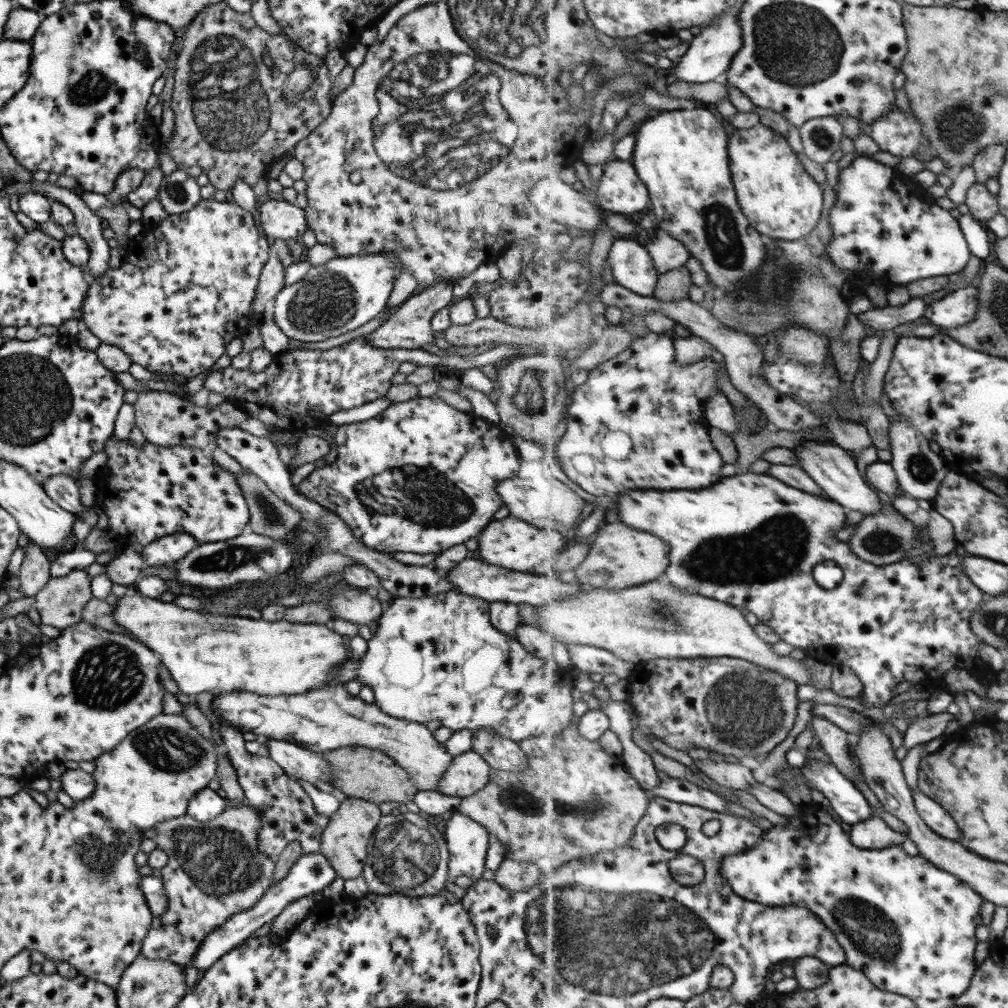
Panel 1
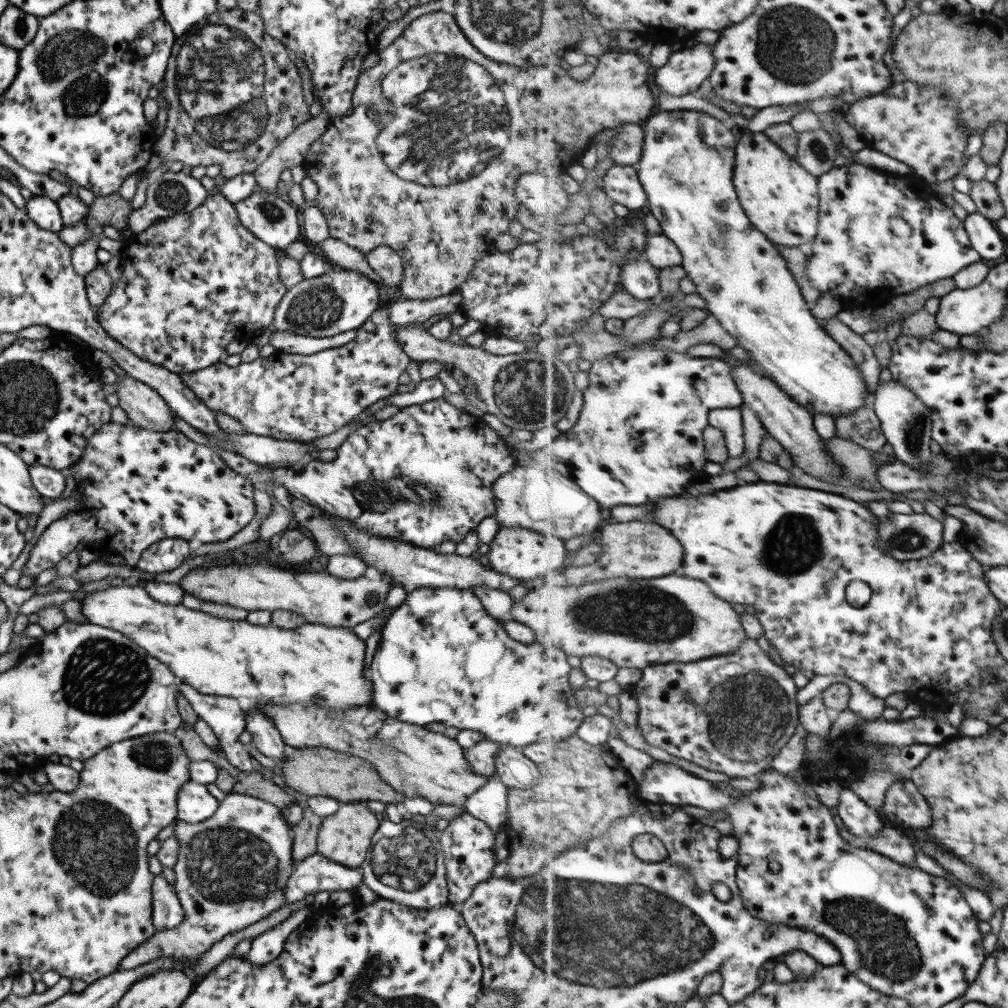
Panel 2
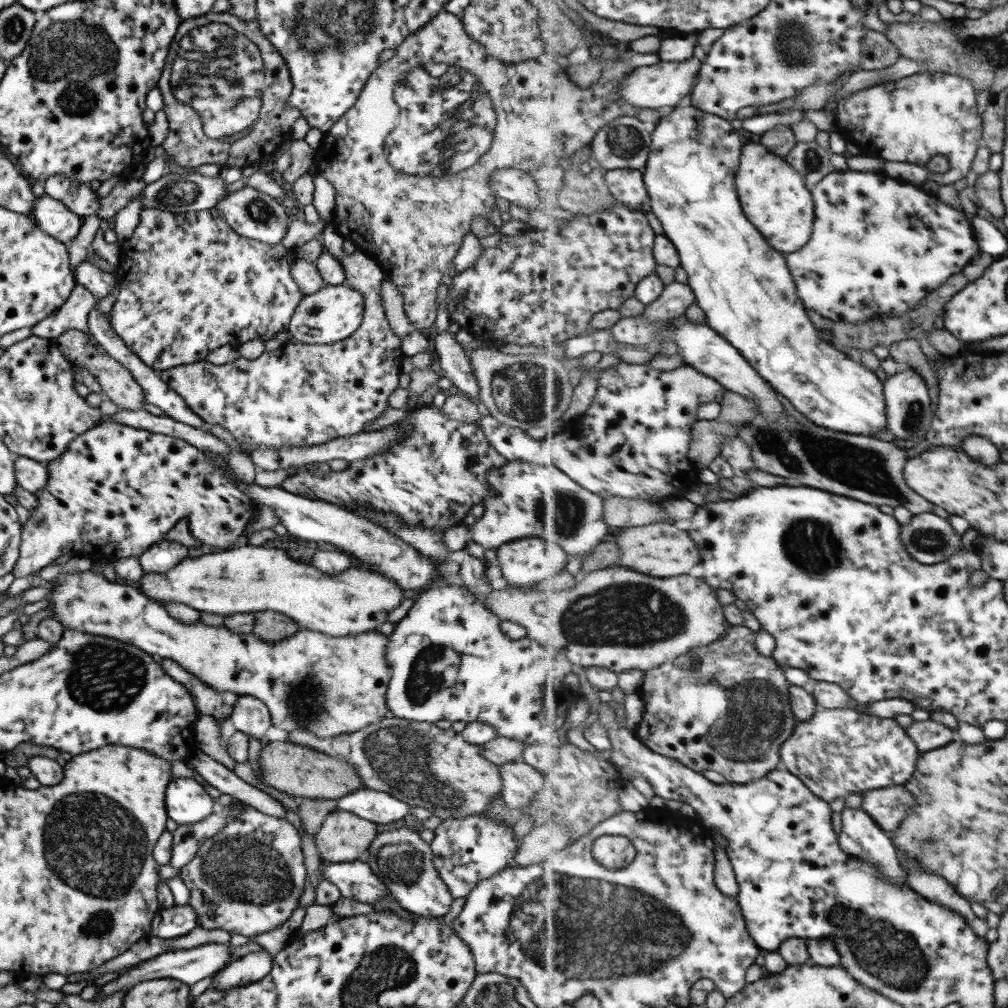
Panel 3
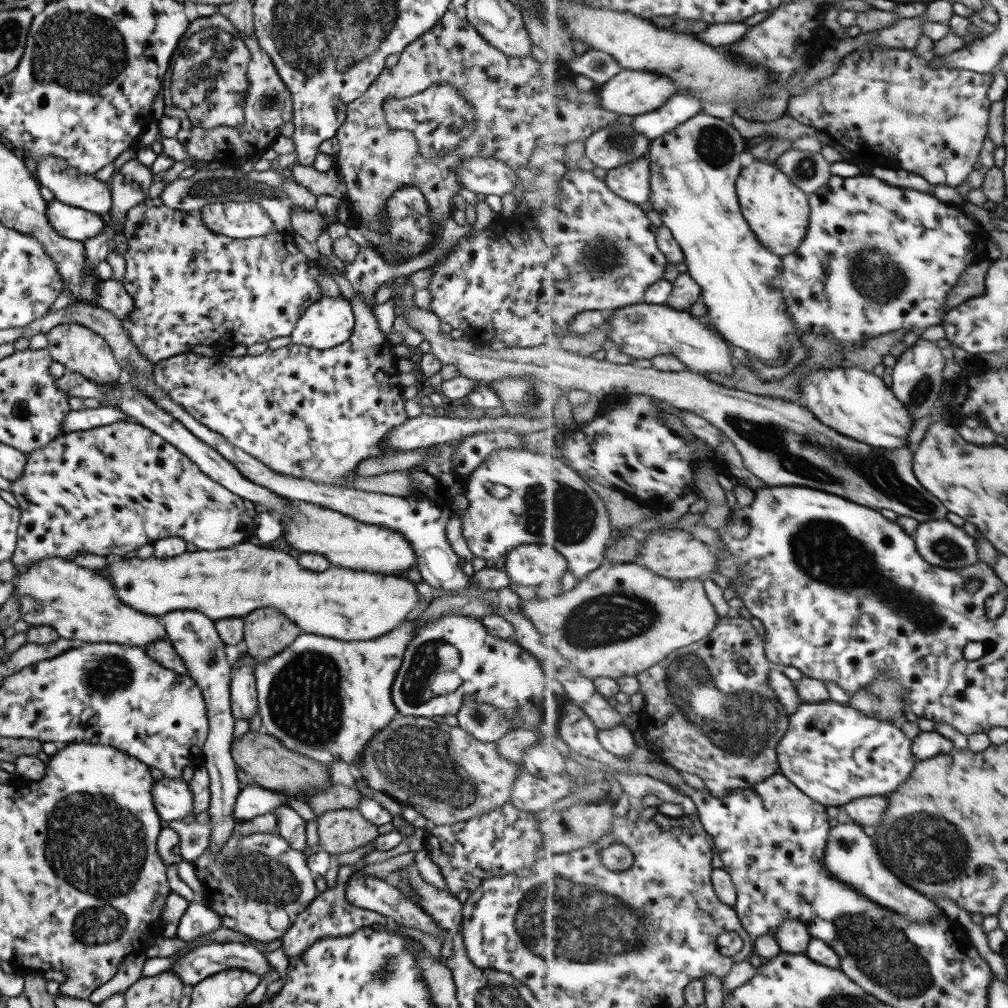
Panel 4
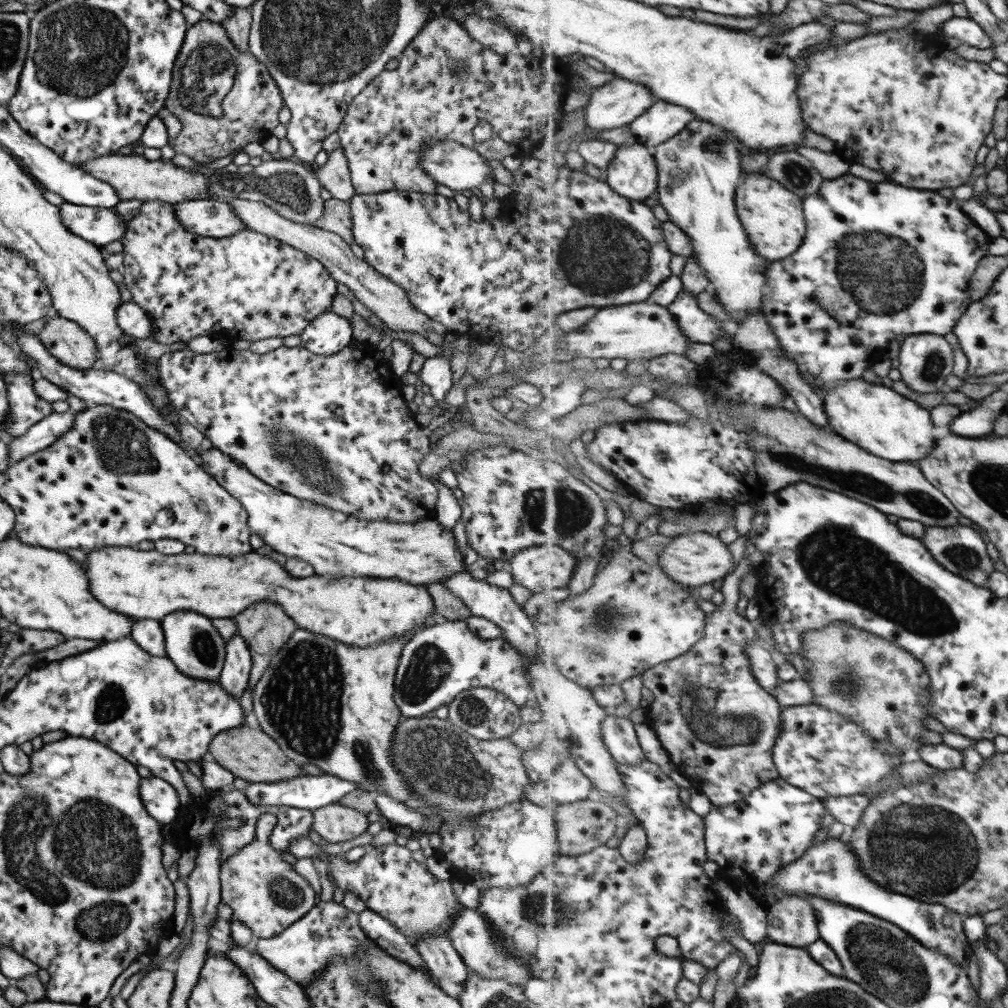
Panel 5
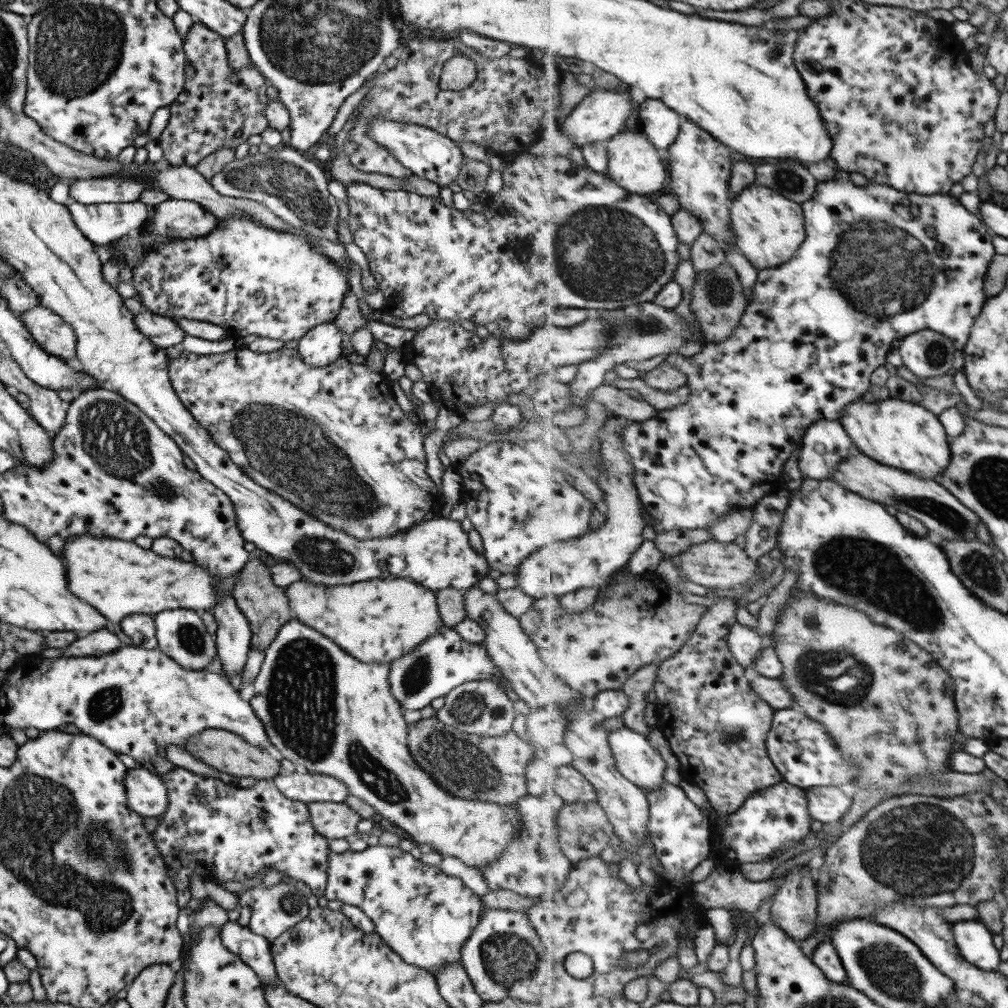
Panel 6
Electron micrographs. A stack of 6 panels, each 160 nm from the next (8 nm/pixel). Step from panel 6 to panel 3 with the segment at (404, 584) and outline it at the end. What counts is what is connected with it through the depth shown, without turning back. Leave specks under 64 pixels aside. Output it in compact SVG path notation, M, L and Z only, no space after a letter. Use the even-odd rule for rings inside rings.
M241 544L237 548L225 549L223 551L215 551L213 554L208 552L203 552L205 556L197 557L185 557L177 566L173 566L169 572L163 572L163 574L153 574L153 572L143 571L139 580L136 581L137 588L153 603L157 603L161 606L165 605L167 602L181 602L185 606L191 606L193 610L199 610L199 612L207 612L207 614L221 614L221 616L239 614L239 613L259 613L263 611L273 611L281 613L282 615L287 616L291 620L294 620L298 624L300 629L312 630L313 632L319 632L321 634L329 636L349 636L350 634L361 634L362 632L369 632L375 630L383 622L387 620L387 614L391 612L394 608L399 606L401 598L403 596L402 588L397 586L392 580L385 578L382 574L376 573L375 571L369 571L367 568L359 568L357 566L351 566L344 571L333 573L332 575L327 575L320 570L317 570L313 565L305 564L295 559L291 559L283 548L274 547L261 547L252 546L249 544Z

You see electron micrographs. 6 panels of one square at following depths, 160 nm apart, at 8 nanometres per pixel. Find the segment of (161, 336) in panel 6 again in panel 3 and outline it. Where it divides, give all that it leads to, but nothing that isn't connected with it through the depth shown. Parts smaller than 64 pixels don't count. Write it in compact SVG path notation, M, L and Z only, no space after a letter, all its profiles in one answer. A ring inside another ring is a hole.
M86 258L77 265L74 281L77 287L87 289L96 301L110 292L116 294L116 282L112 274L101 271Z

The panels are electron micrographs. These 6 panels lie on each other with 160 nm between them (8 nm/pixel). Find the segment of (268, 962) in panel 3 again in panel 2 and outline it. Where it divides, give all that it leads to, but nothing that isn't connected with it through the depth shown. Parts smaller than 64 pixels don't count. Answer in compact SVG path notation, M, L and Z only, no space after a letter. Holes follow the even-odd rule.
M308 903L305 907L293 911L287 919L275 925L275 927L271 927L261 935L253 938L246 960L253 966L261 966L277 958L282 952L283 942L285 942L291 932L304 922L311 908L313 907Z

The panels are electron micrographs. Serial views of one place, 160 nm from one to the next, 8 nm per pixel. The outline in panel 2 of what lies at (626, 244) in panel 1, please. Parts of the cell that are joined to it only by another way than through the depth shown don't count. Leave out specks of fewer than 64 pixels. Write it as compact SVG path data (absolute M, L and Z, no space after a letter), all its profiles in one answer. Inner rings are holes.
M646 257L628 260L622 270L622 280L625 290L635 298L649 300L660 296L659 268Z

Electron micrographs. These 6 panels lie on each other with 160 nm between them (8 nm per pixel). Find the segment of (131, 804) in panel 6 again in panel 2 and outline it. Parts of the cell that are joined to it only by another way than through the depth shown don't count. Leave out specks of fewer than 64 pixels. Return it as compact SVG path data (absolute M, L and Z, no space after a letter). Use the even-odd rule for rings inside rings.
M187 781L179 790L175 797L175 809L177 809L177 821L188 824L198 824L210 818L217 809L218 802L205 789L205 785Z

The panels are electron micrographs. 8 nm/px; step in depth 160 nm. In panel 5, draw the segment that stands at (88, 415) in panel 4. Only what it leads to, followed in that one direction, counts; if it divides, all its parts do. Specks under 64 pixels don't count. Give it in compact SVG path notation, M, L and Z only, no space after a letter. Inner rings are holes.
M75 412L49 413L45 418L38 420L31 428L12 438L7 444L9 465L17 463L23 457L27 457L57 440L71 424Z

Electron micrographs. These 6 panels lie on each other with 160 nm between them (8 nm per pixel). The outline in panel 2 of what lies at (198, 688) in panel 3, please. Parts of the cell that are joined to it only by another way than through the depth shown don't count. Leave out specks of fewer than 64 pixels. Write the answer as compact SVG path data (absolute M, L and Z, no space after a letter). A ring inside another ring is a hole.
M178 682L178 692L181 692L183 698L191 705L196 716L203 720L203 722L206 722L213 731L213 734L220 740L220 748L223 756L225 756L225 760L231 766L234 766L237 770L241 770L241 774L255 769L261 771L268 779L272 778L273 772L266 767L262 767L256 759L253 759L253 757L247 754L243 750L242 744L238 741L239 734L244 731L245 721L235 699L226 696L204 695L191 688L188 684L181 682Z

